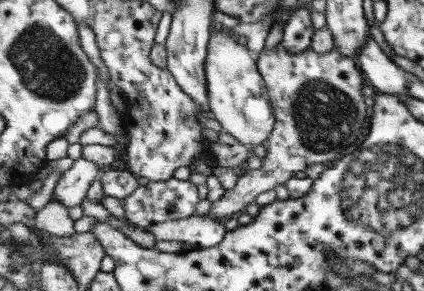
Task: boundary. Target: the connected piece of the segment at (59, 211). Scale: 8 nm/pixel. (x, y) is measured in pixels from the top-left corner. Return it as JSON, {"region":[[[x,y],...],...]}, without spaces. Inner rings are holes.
{"region":[[[58,200],[49,202],[38,211],[38,215],[30,223],[43,243],[48,243],[48,238],[52,236],[70,237],[76,232],[76,220],[71,218],[69,208],[61,204]]]}

